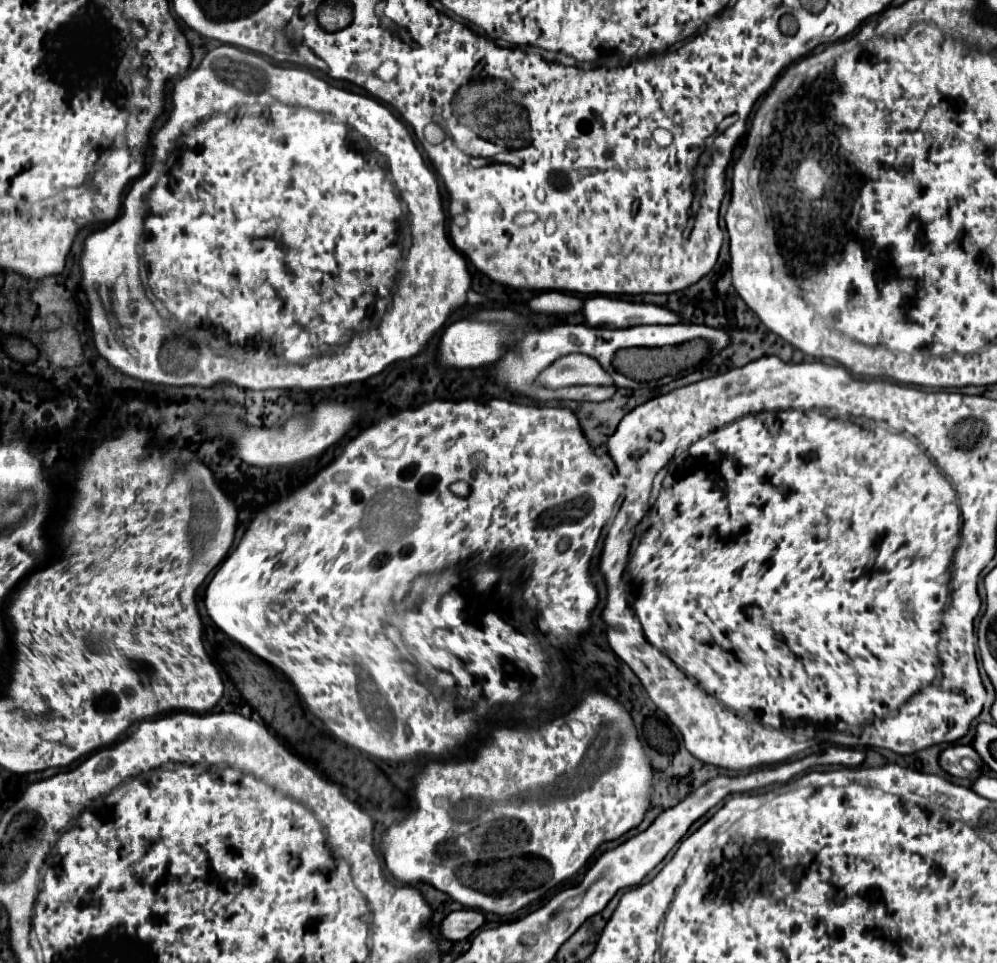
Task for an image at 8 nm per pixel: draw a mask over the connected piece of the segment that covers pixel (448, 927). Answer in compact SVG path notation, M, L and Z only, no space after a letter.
M459 910L451 912L439 926L439 934L445 940L465 940L483 924L485 916L477 910Z

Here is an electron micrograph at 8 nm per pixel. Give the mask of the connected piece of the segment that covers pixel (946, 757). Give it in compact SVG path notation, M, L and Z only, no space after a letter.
M955 744L955 746L947 746L947 748L945 748L945 750L939 754L939 766L941 766L945 772L949 772L951 776L957 778L970 778L974 780L976 779L976 774L978 775L980 770L975 773L967 772L967 770L965 770L961 764L961 758L965 758L965 756L967 756L967 758L971 758L971 760L975 760L977 764L981 764L981 758L977 756L977 752L975 752L971 746L965 746L965 744Z

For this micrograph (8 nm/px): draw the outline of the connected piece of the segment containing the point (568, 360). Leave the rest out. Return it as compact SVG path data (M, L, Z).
M567 354L563 358L557 358L551 366L547 366L539 378L539 386L545 388L565 388L575 384L613 384L609 374L599 366L595 358L583 356L583 354Z

